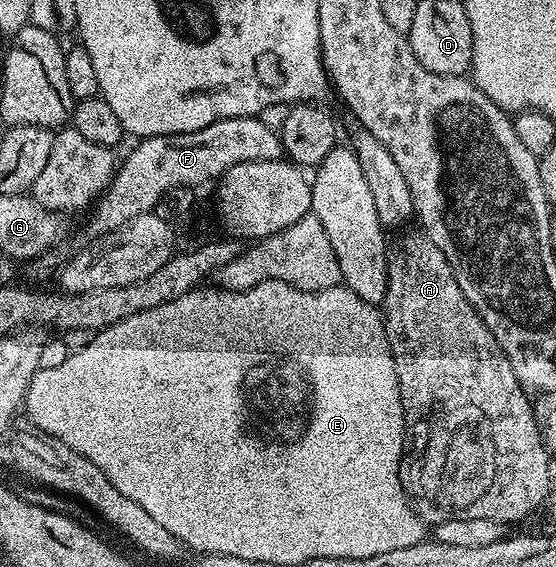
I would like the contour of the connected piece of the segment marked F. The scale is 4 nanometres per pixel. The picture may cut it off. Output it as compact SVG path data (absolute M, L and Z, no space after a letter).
M233 116L227 120L217 120L200 130L191 132L177 132L171 136L148 136L137 141L138 144L126 157L121 157L114 173L114 179L110 181L110 187L106 189L101 200L93 209L94 214L86 224L86 240L95 241L98 237L108 235L109 232L119 230L126 223L146 213L153 213L156 202L168 190L173 188L194 188L198 184L206 184L217 181L225 172L232 170L240 162L268 162L269 160L281 160L282 137L277 132L268 130L264 122L260 122L257 116Z

